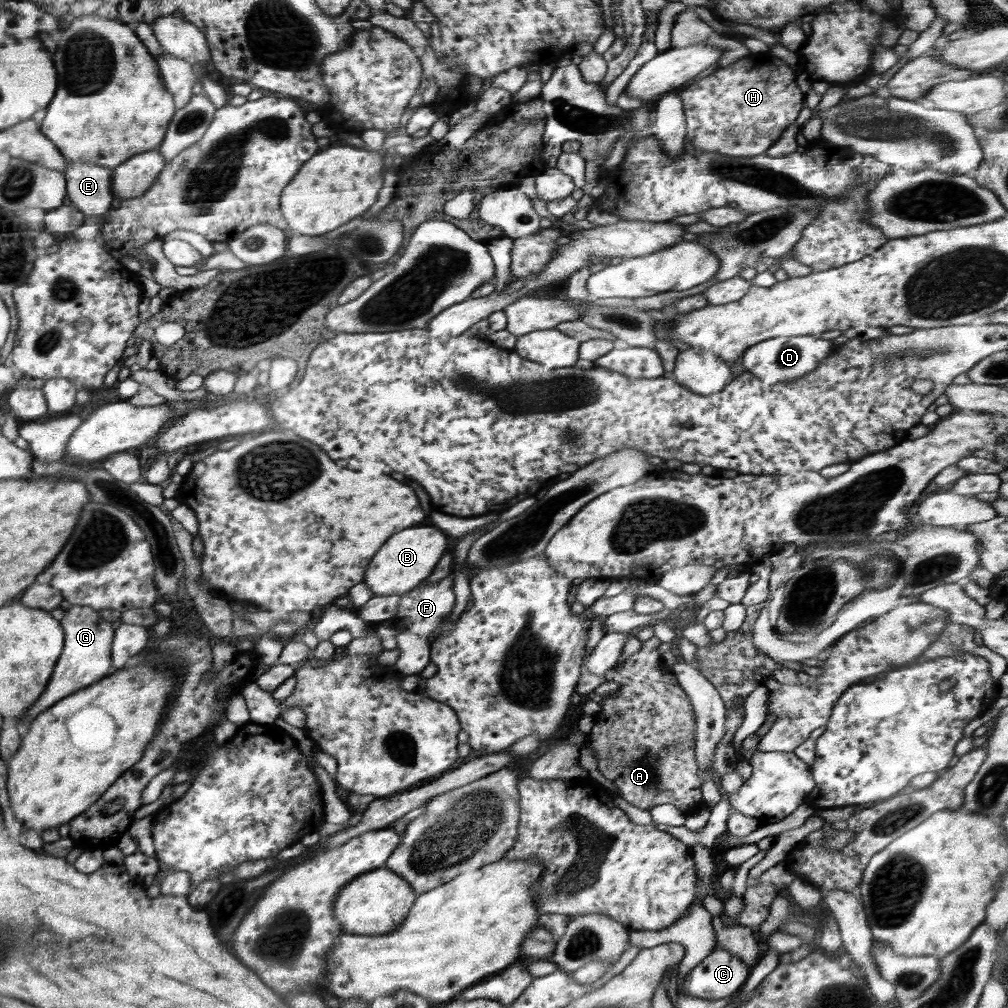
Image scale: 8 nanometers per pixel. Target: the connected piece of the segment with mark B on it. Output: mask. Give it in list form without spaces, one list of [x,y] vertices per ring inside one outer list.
[[[420,526],[420,528],[406,528],[398,534],[394,534],[372,558],[370,565],[366,567],[363,582],[376,596],[391,594],[402,595],[416,588],[425,578],[432,574],[436,568],[436,562],[446,552],[446,536],[434,528],[434,526]]]

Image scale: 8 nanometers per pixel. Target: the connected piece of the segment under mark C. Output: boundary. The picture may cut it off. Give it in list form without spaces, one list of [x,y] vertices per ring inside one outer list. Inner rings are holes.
[[[716,947],[684,978],[684,993],[710,1002],[730,998],[740,992],[751,968],[737,954]]]

